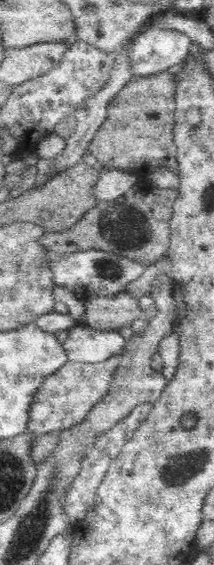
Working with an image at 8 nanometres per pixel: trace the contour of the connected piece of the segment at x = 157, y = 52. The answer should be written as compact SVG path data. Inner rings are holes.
M148 28L137 34L129 47L133 77L148 77L182 64L192 51L188 35L164 28Z

